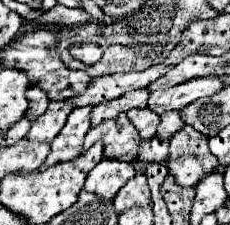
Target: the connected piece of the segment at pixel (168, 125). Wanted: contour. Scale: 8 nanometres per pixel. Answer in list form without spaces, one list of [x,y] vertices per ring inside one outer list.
[[[182,111],[164,113],[164,115],[162,115],[162,121],[160,121],[160,125],[158,125],[156,137],[158,137],[160,141],[170,141],[172,135],[174,135],[176,131],[180,131],[184,125],[186,125],[186,123],[182,121]]]

